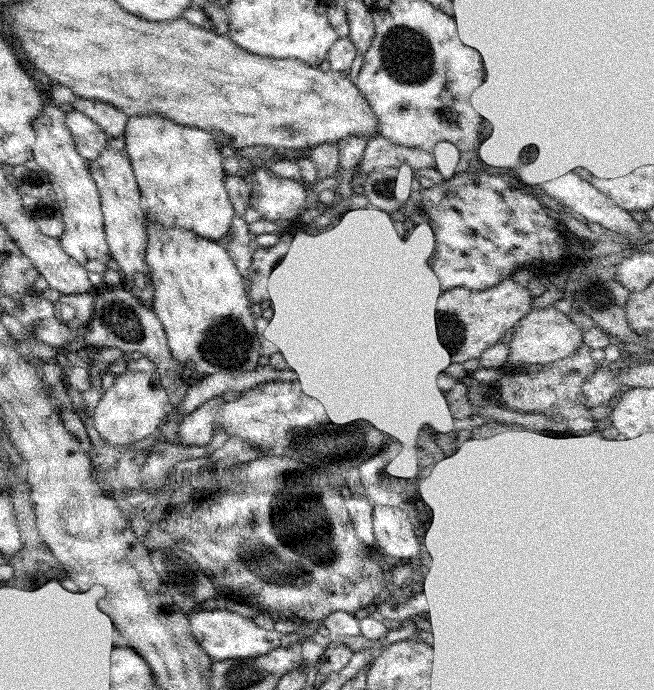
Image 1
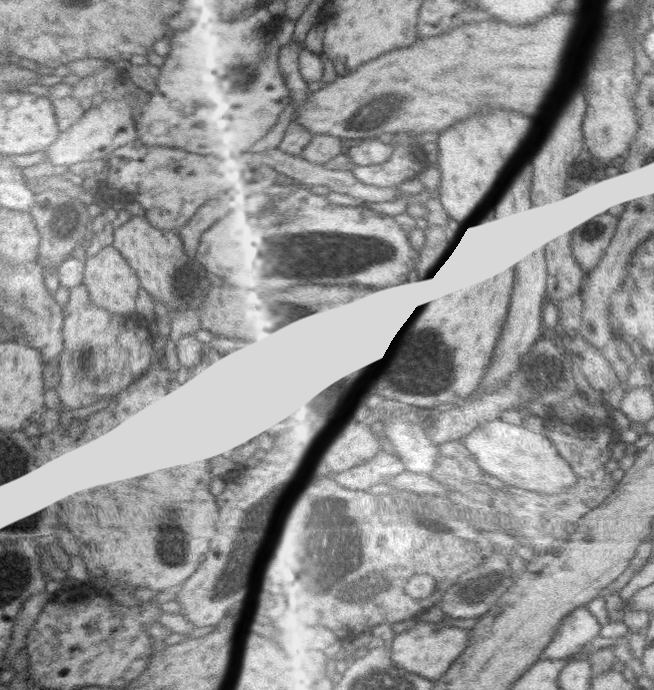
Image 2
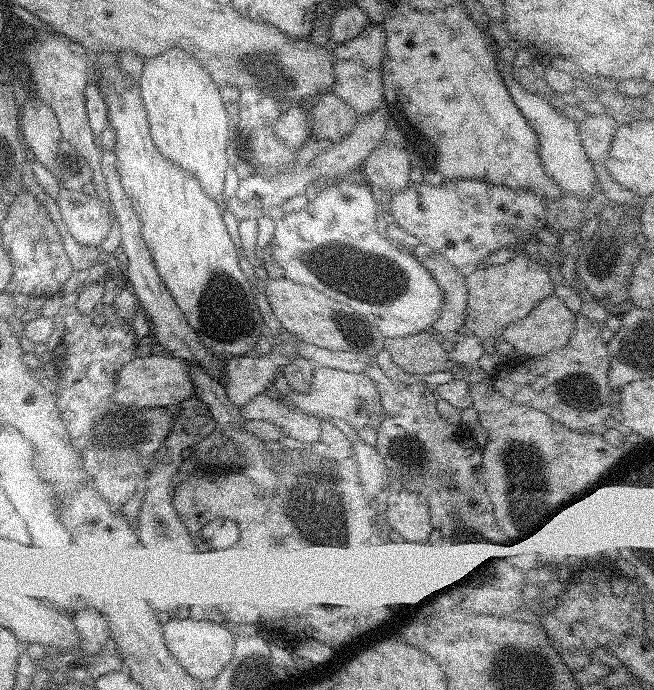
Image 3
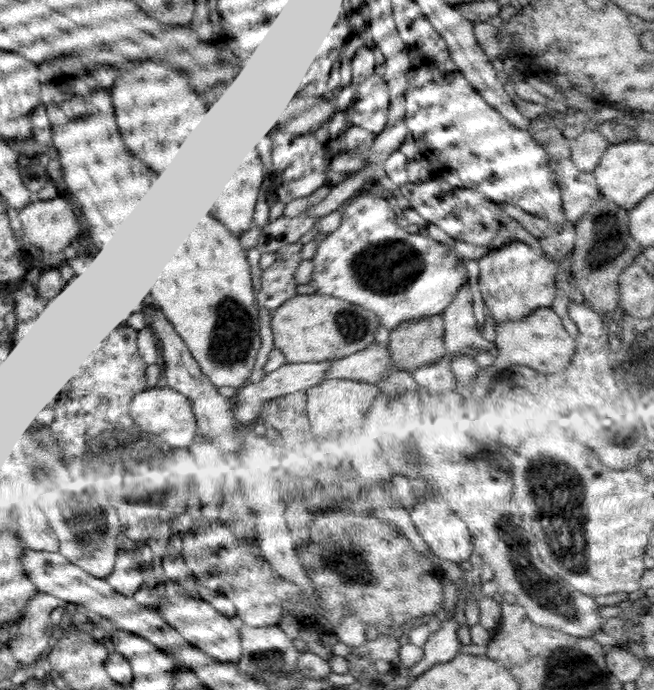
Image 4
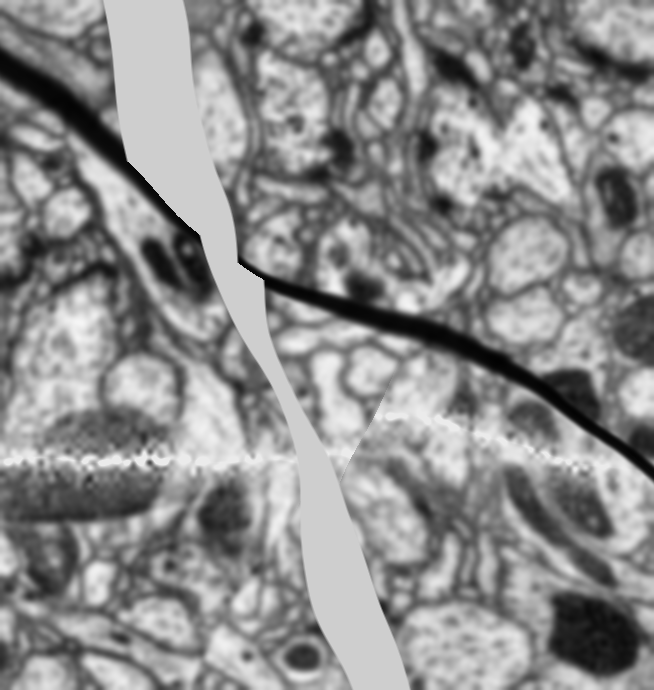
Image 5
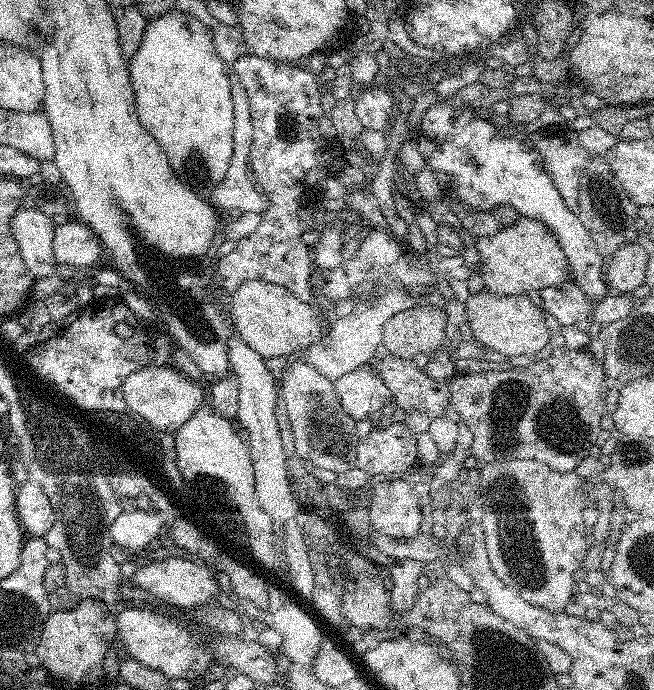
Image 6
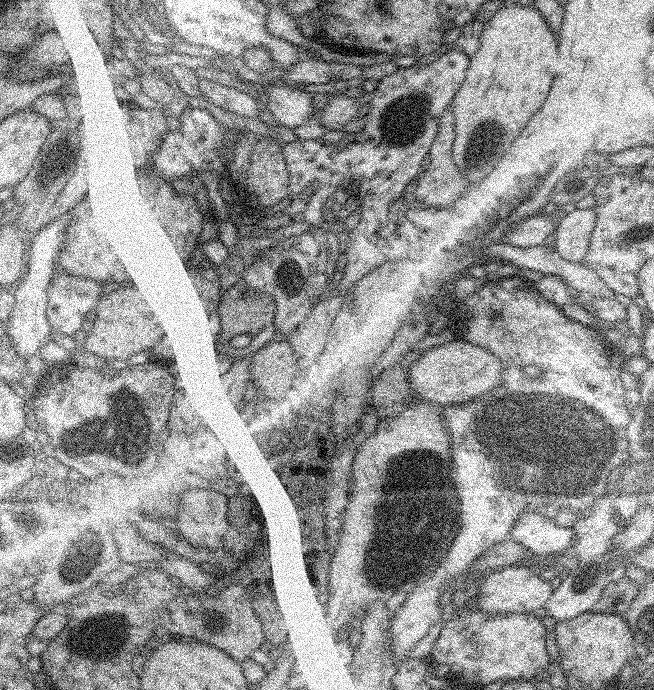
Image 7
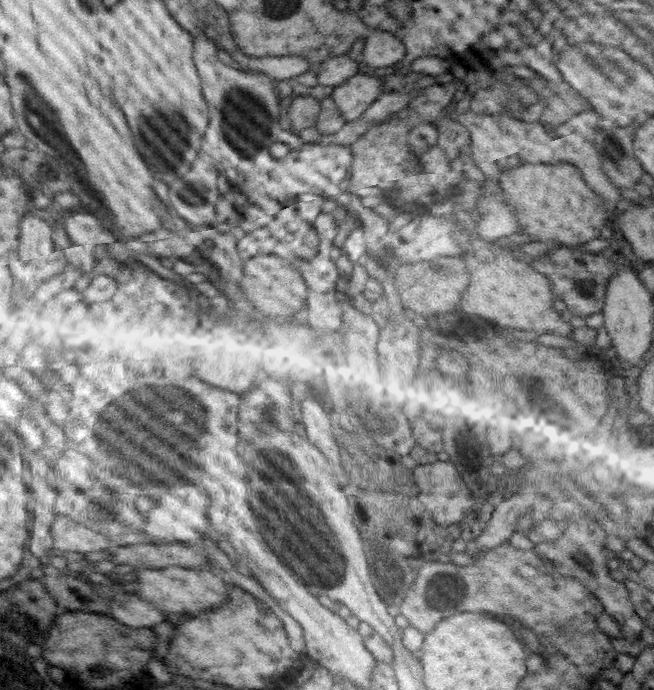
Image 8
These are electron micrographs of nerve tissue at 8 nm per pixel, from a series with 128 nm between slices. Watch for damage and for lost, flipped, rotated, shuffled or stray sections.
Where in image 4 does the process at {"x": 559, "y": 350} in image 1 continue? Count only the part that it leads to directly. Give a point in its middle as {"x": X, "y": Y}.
{"x": 543, "y": 343}

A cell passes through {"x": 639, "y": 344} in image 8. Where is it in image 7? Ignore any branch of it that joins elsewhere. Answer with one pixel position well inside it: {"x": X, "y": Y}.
{"x": 30, "y": 326}

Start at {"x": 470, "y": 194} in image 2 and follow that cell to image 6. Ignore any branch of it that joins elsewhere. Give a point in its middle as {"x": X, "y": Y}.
{"x": 182, "y": 97}

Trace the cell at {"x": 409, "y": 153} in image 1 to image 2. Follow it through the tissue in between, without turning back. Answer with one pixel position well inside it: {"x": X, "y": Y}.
{"x": 312, "y": 176}

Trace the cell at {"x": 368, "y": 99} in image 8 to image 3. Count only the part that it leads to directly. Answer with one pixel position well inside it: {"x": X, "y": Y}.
{"x": 357, "y": 62}

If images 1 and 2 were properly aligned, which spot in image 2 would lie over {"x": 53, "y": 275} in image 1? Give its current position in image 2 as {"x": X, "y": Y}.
{"x": 608, "y": 322}

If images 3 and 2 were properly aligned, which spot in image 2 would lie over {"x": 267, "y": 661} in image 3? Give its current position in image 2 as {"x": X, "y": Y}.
{"x": 368, "y": 657}

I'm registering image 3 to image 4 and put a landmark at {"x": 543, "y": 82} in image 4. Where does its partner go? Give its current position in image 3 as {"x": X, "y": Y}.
{"x": 552, "y": 59}

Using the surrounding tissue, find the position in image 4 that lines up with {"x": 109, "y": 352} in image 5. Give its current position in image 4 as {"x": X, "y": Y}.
{"x": 147, "y": 378}

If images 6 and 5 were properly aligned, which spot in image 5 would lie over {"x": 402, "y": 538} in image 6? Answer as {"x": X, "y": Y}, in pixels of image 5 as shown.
{"x": 452, "y": 483}

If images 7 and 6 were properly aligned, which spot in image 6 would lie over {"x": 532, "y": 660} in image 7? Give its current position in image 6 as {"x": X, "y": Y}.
{"x": 139, "y": 649}

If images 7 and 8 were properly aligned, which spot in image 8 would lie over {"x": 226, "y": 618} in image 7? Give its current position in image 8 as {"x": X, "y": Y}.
{"x": 437, "y": 585}

